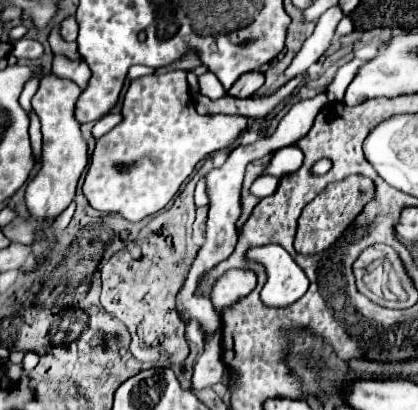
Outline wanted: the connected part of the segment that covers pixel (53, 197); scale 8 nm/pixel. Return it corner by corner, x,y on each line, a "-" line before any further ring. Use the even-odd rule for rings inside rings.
54,73
42,75
40,89
32,97
32,107
42,125
42,169
26,189
26,205
34,219
52,219
62,213
72,203
78,179
88,165
88,145
82,137
80,121
76,119
78,97
78,85

